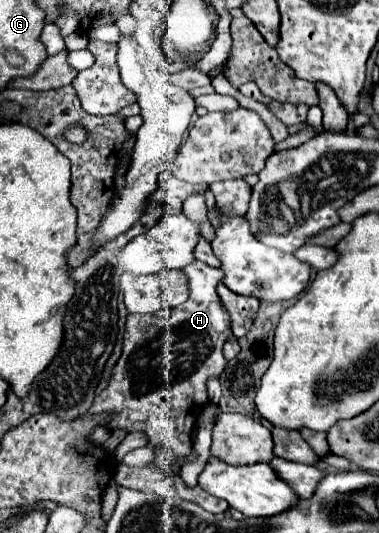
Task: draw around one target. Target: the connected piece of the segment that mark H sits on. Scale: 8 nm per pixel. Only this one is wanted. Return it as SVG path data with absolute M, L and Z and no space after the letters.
M192 261L182 273L188 279L188 301L154 315L128 315L122 355L112 369L108 387L94 397L86 413L108 413L110 417L104 423L106 429L124 429L128 433L142 431L148 435L150 445L160 445L162 437L168 439L164 447L172 451L172 463L190 453L190 435L196 417L210 401L206 383L224 371L226 359L222 355L222 345L228 335L232 335L230 317L216 295L216 285L224 277L222 269Z

